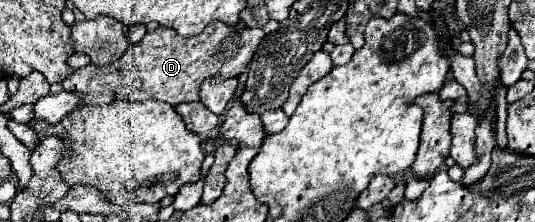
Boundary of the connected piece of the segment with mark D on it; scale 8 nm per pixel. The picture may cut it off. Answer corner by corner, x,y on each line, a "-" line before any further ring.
218,21
210,23
196,37
180,37
168,27
158,27
154,33
146,33
144,39
132,45
118,61
104,67
90,63
76,69
68,79
62,81
62,87
66,91
84,93
84,101
80,101
80,105
158,99
176,107
180,103
198,101
200,83
212,75
238,77
252,61
252,55
264,35
266,33
262,29
250,29
242,21
238,21
234,27
226,27

